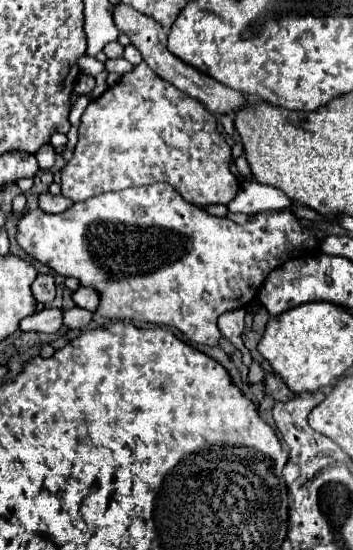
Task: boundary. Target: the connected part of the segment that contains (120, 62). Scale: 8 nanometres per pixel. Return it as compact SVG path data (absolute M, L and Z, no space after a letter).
M119 57L119 59L107 59L107 61L105 61L105 71L107 71L107 73L123 75L123 73L127 73L131 67L133 67L133 65L131 65L129 61L125 61L123 57Z

